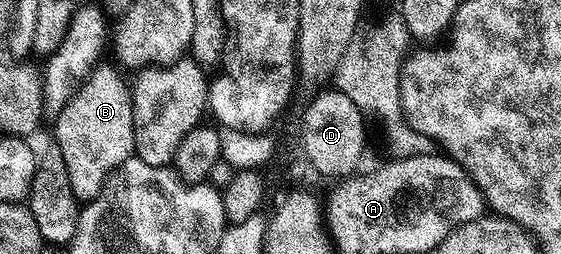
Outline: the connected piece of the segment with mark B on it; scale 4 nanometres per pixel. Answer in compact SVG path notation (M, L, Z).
M100 62L56 115L53 143L65 157L69 185L73 185L73 193L80 201L95 199L105 191L109 176L135 155L131 83L117 68Z

